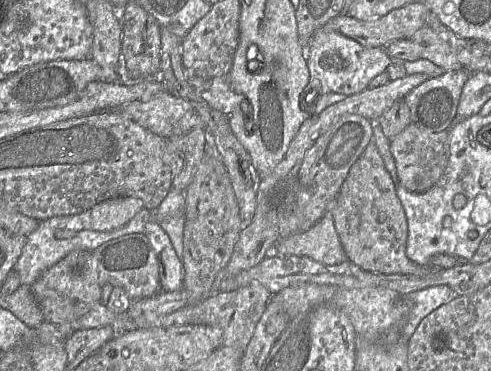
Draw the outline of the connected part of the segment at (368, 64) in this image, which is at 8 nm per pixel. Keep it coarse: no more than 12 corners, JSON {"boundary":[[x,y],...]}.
{"boundary":[[315,31],[305,101],[358,94],[385,72],[384,47]]}

